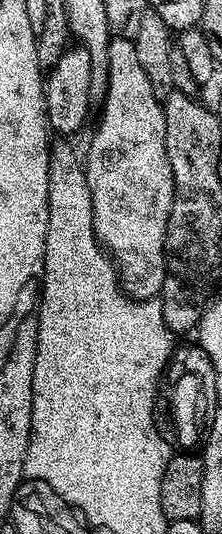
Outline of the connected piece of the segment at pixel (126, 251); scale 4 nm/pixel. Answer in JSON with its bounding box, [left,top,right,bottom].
[84,37,174,301]

